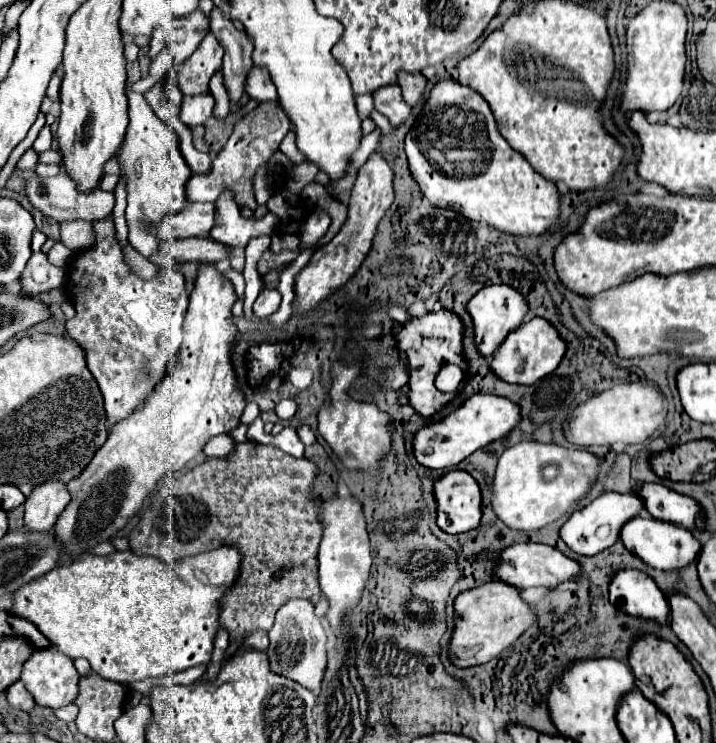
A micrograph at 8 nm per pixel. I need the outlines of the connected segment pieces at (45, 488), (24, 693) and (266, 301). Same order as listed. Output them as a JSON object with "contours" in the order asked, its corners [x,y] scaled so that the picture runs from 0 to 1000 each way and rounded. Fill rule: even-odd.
{"contours":[[[[60,650],[46,658],[35,674],[35,707],[43,715],[71,715],[80,696],[96,677],[96,661],[88,650]]],[[[27,914],[24,919],[15,919],[15,922],[10,925],[7,935],[10,935],[13,949],[15,949],[15,952],[21,952],[21,954],[41,957],[41,954],[49,949],[46,938],[41,935],[41,930],[35,927],[35,922],[32,922],[32,917],[29,917],[29,914]]],[[[370,389],[362,394],[356,410],[353,410],[353,421],[356,427],[373,427],[381,424],[390,416],[392,408],[392,397],[387,389]]]]}

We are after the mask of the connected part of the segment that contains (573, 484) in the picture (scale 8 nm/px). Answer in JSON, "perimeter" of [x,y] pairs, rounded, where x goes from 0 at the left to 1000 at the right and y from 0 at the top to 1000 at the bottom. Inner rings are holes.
{"perimeter":[[[730,591],[728,596],[705,604],[703,612],[697,615],[697,626],[694,626],[691,647],[689,647],[689,658],[686,658],[689,661],[689,688],[714,712],[725,712],[725,715],[756,712],[803,685],[803,677],[809,677],[831,653],[837,629],[839,629],[839,615],[825,607],[792,604],[792,602],[784,602],[775,596]]]}

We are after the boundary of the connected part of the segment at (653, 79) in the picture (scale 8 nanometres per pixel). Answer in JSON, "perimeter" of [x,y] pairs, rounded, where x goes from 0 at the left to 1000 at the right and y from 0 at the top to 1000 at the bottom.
{"perimeter":[[[912,1],[906,4],[876,36],[876,114],[870,120],[870,147],[887,149],[895,147],[901,152],[909,149],[932,149],[943,141],[943,136],[954,125],[957,112],[957,85],[959,85],[959,69],[957,69],[957,50],[959,50],[959,20],[954,9],[943,1]]]}

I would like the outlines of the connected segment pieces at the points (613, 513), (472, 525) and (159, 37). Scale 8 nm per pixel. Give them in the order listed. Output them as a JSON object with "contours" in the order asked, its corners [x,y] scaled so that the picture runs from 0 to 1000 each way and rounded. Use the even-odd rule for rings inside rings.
{"contours":[[[[848,661],[831,674],[825,674],[820,682],[803,688],[795,701],[784,709],[781,720],[784,725],[809,747],[834,747],[853,734],[859,734],[867,725],[867,712],[881,699],[892,696],[901,688],[901,674],[887,664],[859,664]]],[[[627,634],[608,650],[610,707],[630,720],[666,712],[675,696],[672,655],[652,634]]],[[[215,40],[209,54],[208,75],[214,81],[229,63],[229,47],[225,40]]]]}

